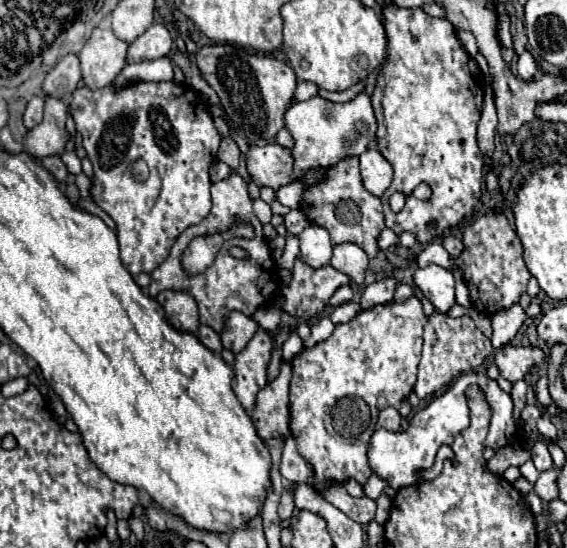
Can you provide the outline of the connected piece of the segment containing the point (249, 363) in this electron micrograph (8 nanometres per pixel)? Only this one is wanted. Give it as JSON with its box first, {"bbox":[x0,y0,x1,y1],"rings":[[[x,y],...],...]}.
{"bbox":[233,330,273,412],"rings":[[[259,330],[255,338],[235,356],[233,392],[247,412],[255,410],[257,392],[267,386],[267,366],[273,352],[273,340],[265,330]]]}

